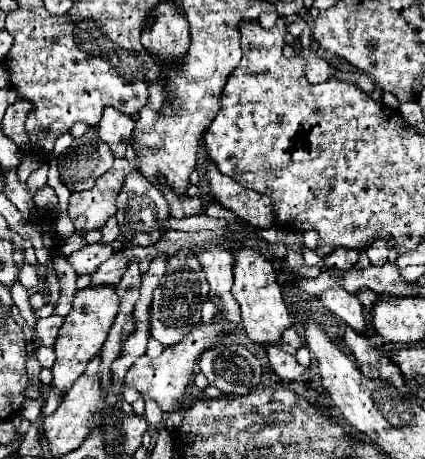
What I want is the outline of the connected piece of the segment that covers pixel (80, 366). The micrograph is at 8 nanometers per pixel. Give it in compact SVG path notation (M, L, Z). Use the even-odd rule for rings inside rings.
M97 285L97 287L85 287L81 291L75 293L73 299L73 309L71 313L65 317L65 323L59 331L59 341L55 343L55 353L57 353L57 361L53 365L53 383L59 391L67 391L77 377L85 371L87 363L101 351L109 329L115 321L119 309L119 295L115 291L113 285Z

